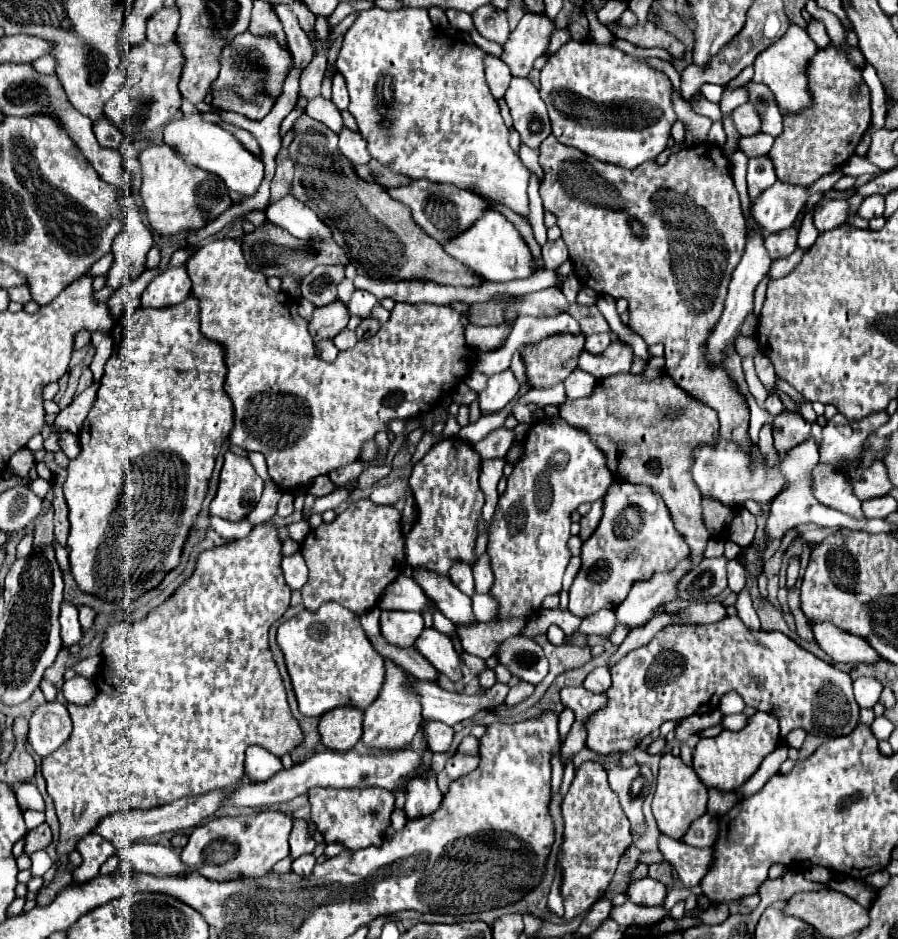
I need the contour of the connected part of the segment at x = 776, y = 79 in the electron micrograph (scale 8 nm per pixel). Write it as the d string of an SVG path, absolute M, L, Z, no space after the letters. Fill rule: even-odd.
M791 23L789 29L787 29L787 33L779 41L771 43L755 59L753 81L765 83L773 91L781 113L797 113L797 111L803 111L807 105L811 105L811 97L807 95L805 67L807 67L807 61L815 55L815 51L817 51L817 45L807 35L807 31L803 27L799 27L797 23Z

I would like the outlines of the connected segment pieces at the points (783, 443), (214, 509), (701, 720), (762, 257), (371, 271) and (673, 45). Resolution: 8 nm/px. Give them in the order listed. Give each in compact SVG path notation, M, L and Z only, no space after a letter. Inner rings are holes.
M783 411L775 417L773 423L773 439L779 453L793 449L797 443L811 437L811 425L795 411Z
M227 451L219 489L215 499L211 501L211 515L239 521L253 511L253 507L261 499L261 491L263 479L255 473L249 459Z
M713 711L711 715L691 715L687 719L681 719L675 727L675 739L683 743L691 735L697 735L699 731L703 731L707 727L713 727L713 725L719 725L721 717L723 717L721 711Z
M747 229L747 247L745 247L745 255L741 259L741 263L737 265L737 269L733 271L733 279L731 279L731 285L729 285L729 293L727 293L727 301L725 301L725 311L719 319L719 323L715 325L715 329L711 331L709 339L707 339L707 357L711 363L723 367L723 355L721 355L721 349L725 345L733 345L733 339L737 337L737 329L741 327L743 319L747 317L747 313L753 309L753 291L757 287L757 283L763 279L763 275L769 271L769 265L771 265L771 259L765 251L765 245L763 245L763 235L761 233L753 233Z
M307 113L295 121L293 129L295 139L289 145L289 159L295 163L291 195L305 201L307 207L333 229L333 239L337 245L345 247L343 251L357 267L359 275L371 279L393 277L397 281L415 277L439 285L465 287L477 283L477 273L449 257L433 237L423 233L413 221L409 209L389 197L383 185L361 179L353 169L349 169L349 173L341 169L337 133L311 119Z
M611 23L611 25L607 25L619 39L625 39L625 41L631 41L631 43L635 43L635 45L639 45L639 47L663 47L663 49L667 49L673 57L681 57L685 54L685 45L679 41L679 39L675 39L673 35L669 35L667 31L663 31L663 29L659 29L659 27L655 27L653 23L645 23L645 25L635 25L635 27L631 27L631 29L627 29L627 27L619 27L619 25L615 25L615 23Z

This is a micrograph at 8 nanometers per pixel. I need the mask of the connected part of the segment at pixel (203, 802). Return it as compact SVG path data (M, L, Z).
M235 787L225 789L225 791L215 791L215 793L207 793L203 797L183 797L171 805L163 805L163 807L155 807L155 809L131 809L127 813L113 813L109 817L103 817L103 821L99 821L99 825L93 829L93 833L101 835L103 839L107 839L109 843L123 847L141 839L149 839L155 837L159 833L167 833L167 831L175 831L175 829L185 829L185 827L195 827L201 823L201 819L211 817L213 813L217 813L221 807L219 801L225 799L227 793L231 793Z

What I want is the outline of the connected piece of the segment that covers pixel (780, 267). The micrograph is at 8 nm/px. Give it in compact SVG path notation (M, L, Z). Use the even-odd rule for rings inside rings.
M797 249L795 253L791 253L791 257L789 257L789 259L779 259L779 261L773 261L771 271L769 271L771 279L779 279L779 277L787 275L789 271L793 271L793 269L799 265L799 261L803 259L803 255L805 255L807 251L809 251L809 249Z

